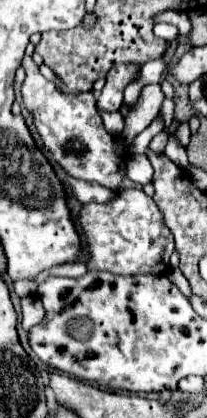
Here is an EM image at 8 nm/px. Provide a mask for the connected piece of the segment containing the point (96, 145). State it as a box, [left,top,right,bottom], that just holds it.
[21,55,127,189]

